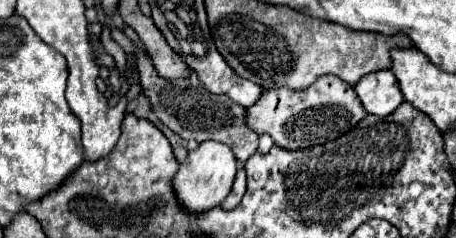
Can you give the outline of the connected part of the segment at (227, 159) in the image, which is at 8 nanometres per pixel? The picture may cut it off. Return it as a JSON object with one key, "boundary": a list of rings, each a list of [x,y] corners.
{"boundary":[[[204,141],[198,145],[198,149],[190,151],[186,161],[180,165],[180,171],[176,173],[176,179],[174,179],[176,195],[190,211],[208,211],[224,201],[224,197],[232,187],[236,169],[238,167],[236,167],[232,149],[228,149],[224,143],[218,143],[218,141]]]}

